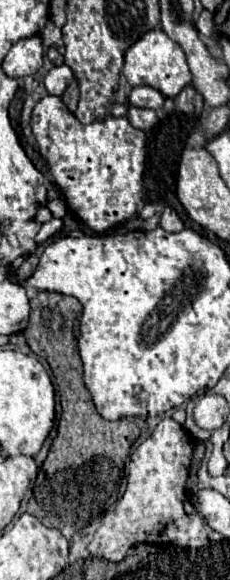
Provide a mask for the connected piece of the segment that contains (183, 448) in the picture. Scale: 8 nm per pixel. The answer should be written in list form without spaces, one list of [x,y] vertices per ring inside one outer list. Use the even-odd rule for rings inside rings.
[[[162,419],[152,435],[130,455],[128,485],[118,505],[102,519],[100,529],[88,545],[92,557],[120,563],[128,549],[138,543],[170,543],[174,547],[202,549],[210,545],[210,527],[198,515],[186,491],[186,465],[190,465],[194,439],[174,419]]]

